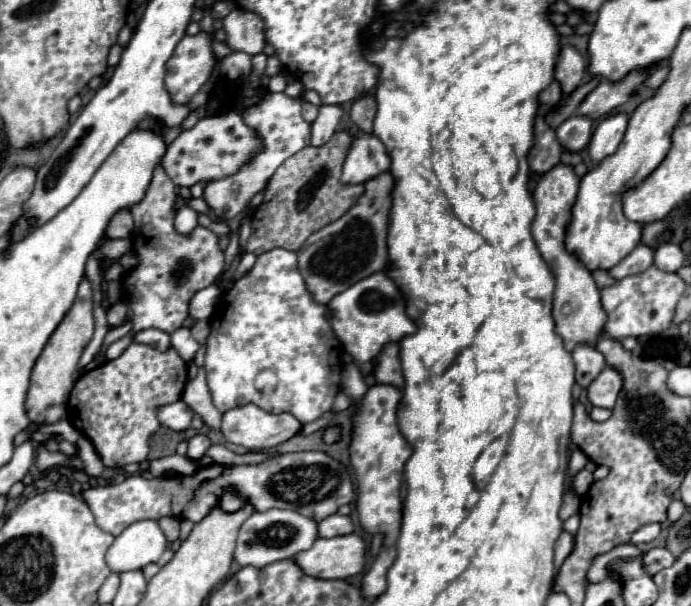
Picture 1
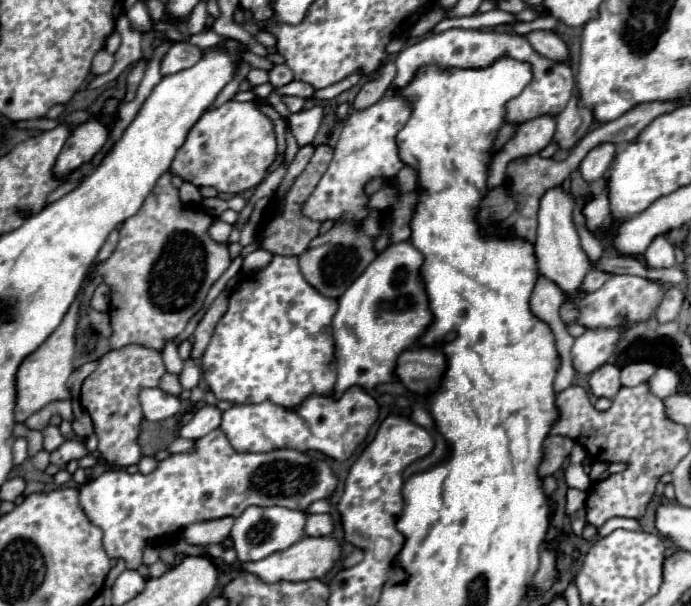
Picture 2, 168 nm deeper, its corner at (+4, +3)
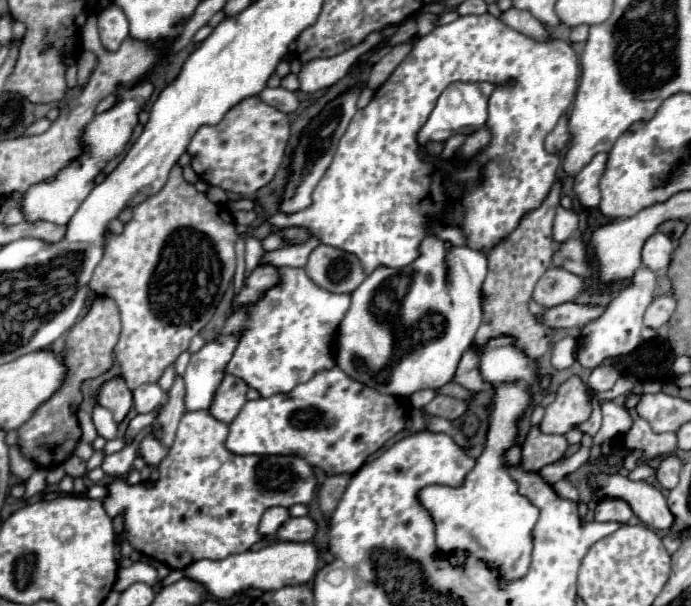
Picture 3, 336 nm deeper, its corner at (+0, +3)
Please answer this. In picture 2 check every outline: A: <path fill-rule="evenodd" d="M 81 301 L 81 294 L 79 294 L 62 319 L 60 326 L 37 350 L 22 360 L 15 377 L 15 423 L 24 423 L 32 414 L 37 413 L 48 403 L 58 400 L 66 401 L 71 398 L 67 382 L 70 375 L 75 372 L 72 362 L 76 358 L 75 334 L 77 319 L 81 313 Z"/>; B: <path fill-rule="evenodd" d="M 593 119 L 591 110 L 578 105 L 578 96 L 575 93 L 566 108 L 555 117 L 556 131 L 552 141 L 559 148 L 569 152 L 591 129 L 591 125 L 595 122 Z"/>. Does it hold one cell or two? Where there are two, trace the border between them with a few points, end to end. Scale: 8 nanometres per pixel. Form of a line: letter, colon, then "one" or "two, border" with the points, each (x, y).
A: one
B: one

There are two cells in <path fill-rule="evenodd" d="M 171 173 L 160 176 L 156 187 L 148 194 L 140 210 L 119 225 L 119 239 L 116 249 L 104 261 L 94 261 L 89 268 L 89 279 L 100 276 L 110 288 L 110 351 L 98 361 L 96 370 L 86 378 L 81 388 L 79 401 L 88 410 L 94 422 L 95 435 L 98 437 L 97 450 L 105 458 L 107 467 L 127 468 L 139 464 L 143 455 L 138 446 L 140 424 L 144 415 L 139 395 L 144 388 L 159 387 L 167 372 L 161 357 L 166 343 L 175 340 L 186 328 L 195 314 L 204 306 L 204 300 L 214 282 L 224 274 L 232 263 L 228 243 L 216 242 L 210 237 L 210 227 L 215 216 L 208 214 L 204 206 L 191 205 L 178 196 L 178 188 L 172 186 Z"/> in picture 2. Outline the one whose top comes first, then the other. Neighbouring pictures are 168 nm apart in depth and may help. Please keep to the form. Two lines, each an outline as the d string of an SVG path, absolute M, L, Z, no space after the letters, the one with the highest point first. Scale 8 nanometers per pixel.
M169 172L160 176L140 210L119 225L118 244L111 256L104 261L94 261L87 273L89 279L100 276L110 288L108 313L112 335L108 344L111 350L137 345L161 353L166 343L175 340L186 328L190 318L202 310L208 291L232 263L229 244L216 242L210 237L209 230L215 216L208 214L201 203L191 205L182 201L178 196L179 189L172 186L170 180Z
M131 345L111 350L98 361L96 370L86 378L81 388L79 401L88 410L98 437L97 450L105 458L107 467L127 468L139 464L143 455L138 446L140 424L144 415L139 395L144 388L159 387L167 372L161 353L157 350Z

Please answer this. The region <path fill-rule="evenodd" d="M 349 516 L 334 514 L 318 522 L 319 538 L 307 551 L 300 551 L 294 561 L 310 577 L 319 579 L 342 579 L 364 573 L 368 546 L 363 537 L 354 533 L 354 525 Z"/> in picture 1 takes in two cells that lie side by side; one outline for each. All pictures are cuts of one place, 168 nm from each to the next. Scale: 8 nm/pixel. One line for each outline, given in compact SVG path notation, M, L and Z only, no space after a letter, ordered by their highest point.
M334 514L318 522L319 538L339 537L354 533L354 525L349 516Z
M356 533L318 538L307 551L300 551L294 561L310 577L342 579L364 573L368 546Z

